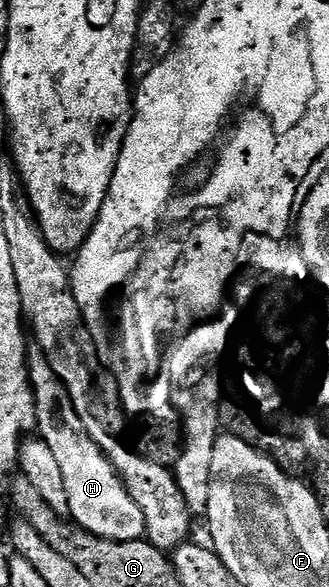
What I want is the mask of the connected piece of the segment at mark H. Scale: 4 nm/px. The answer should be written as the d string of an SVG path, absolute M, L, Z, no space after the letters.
M39 348L29 349L28 352L28 379L32 381L32 395L36 397L36 424L35 429L39 437L54 452L54 460L58 460L58 468L62 470L62 481L66 484L66 496L68 497L67 513L72 514L71 521L83 530L93 534L109 544L118 542L139 542L145 537L144 518L132 505L132 498L124 489L119 474L108 462L108 457L100 451L88 438L84 431L84 425L74 412L72 403L68 401L68 393L64 391L64 385L56 379L50 364L44 353Z

